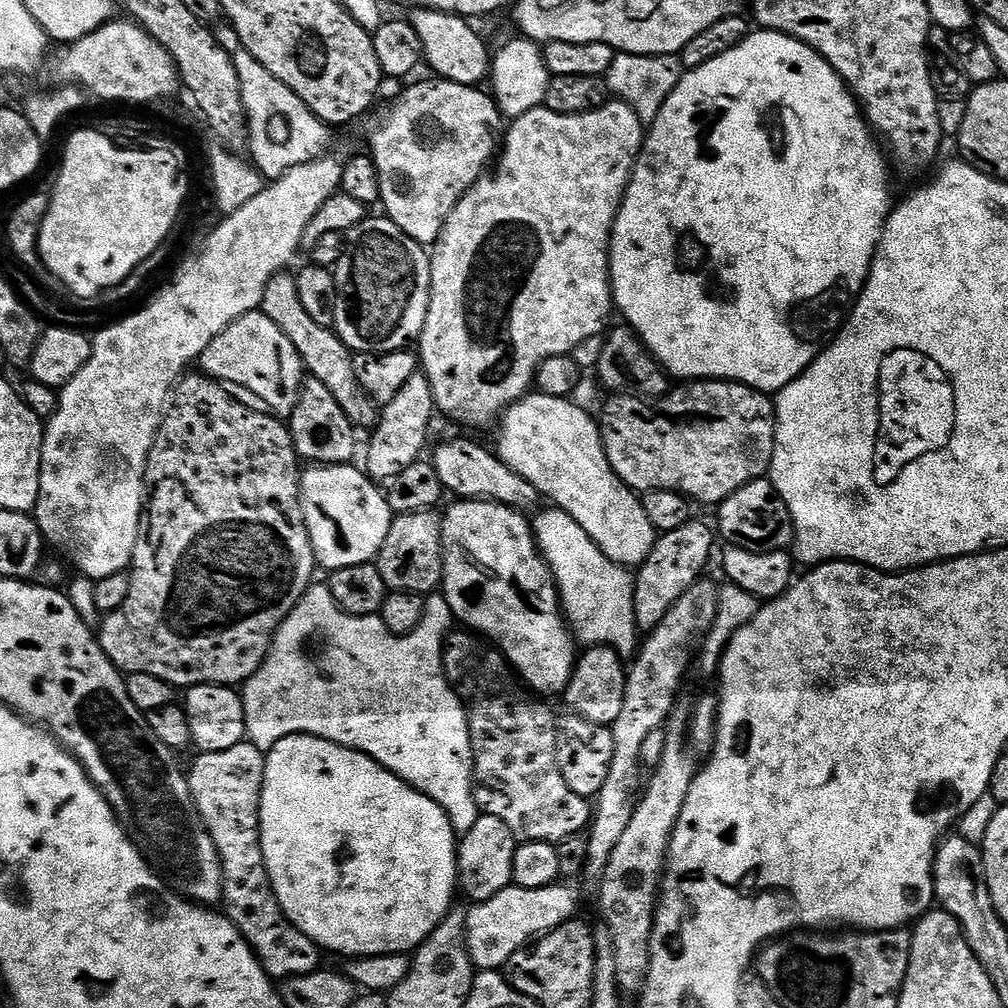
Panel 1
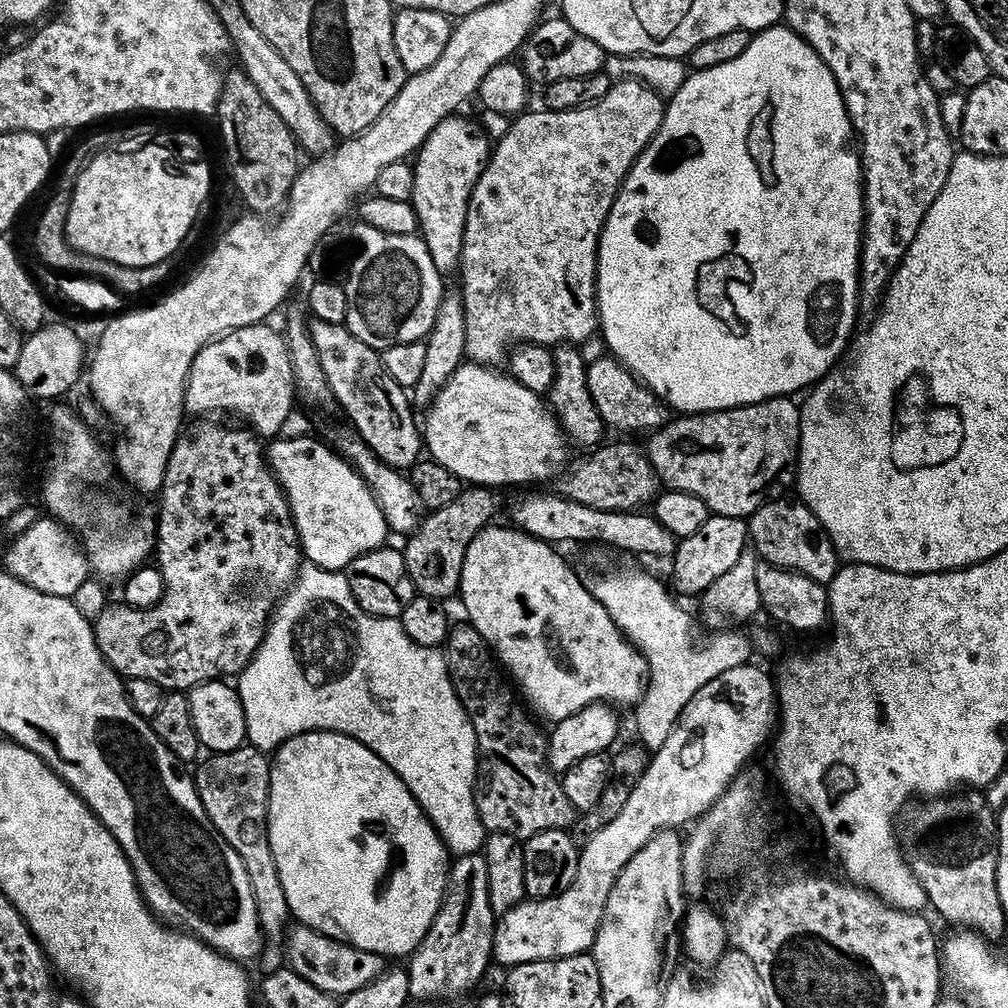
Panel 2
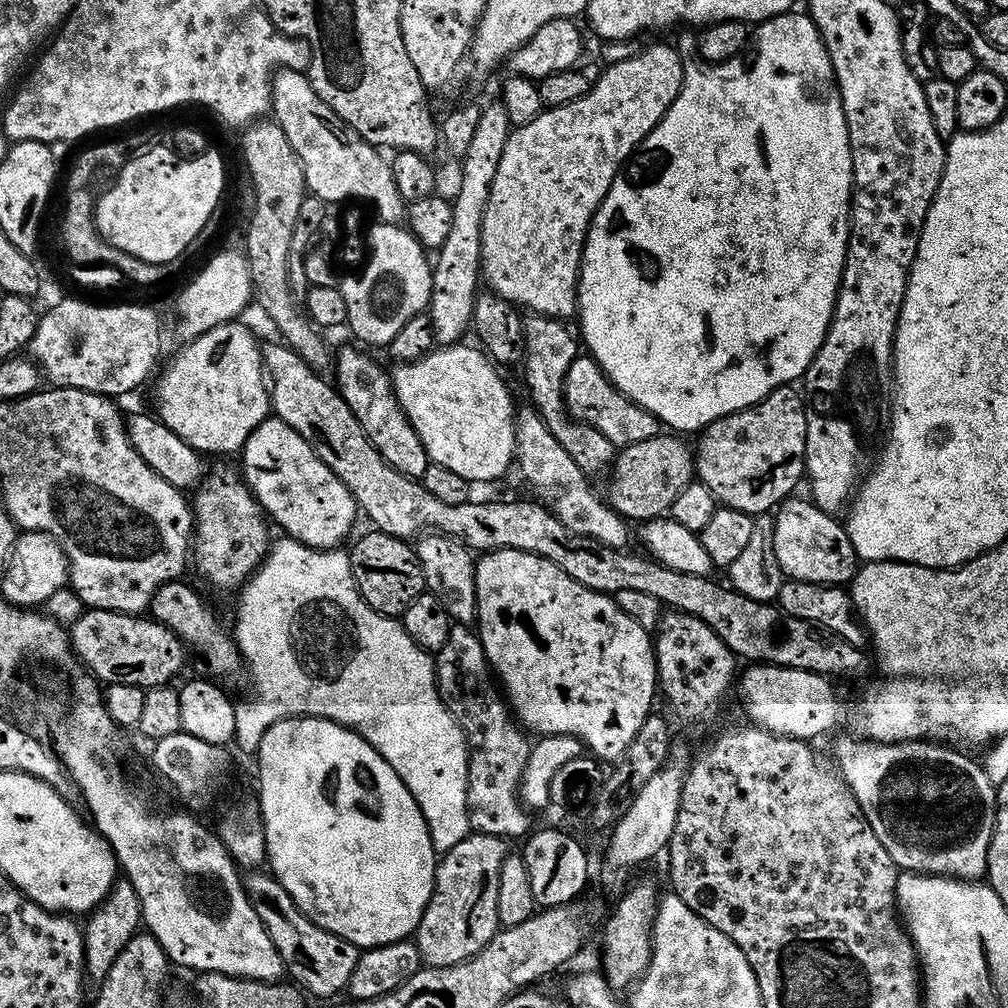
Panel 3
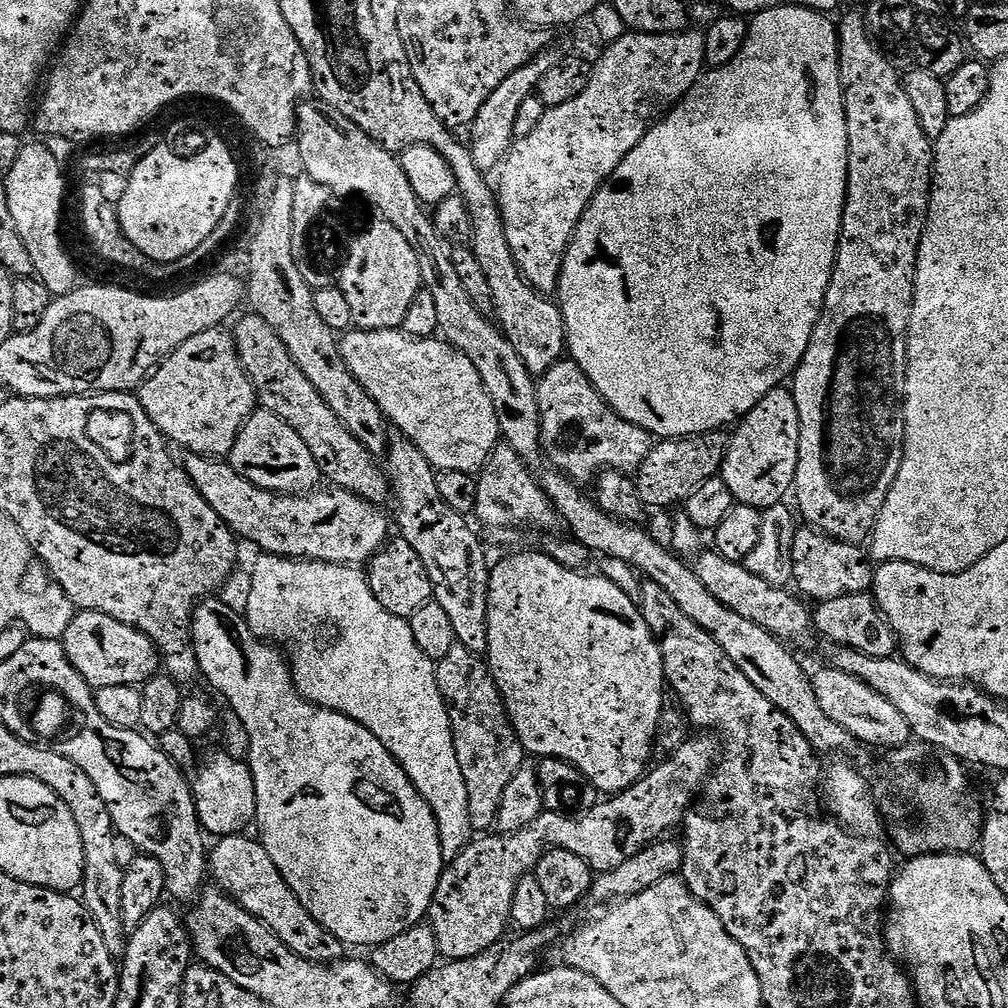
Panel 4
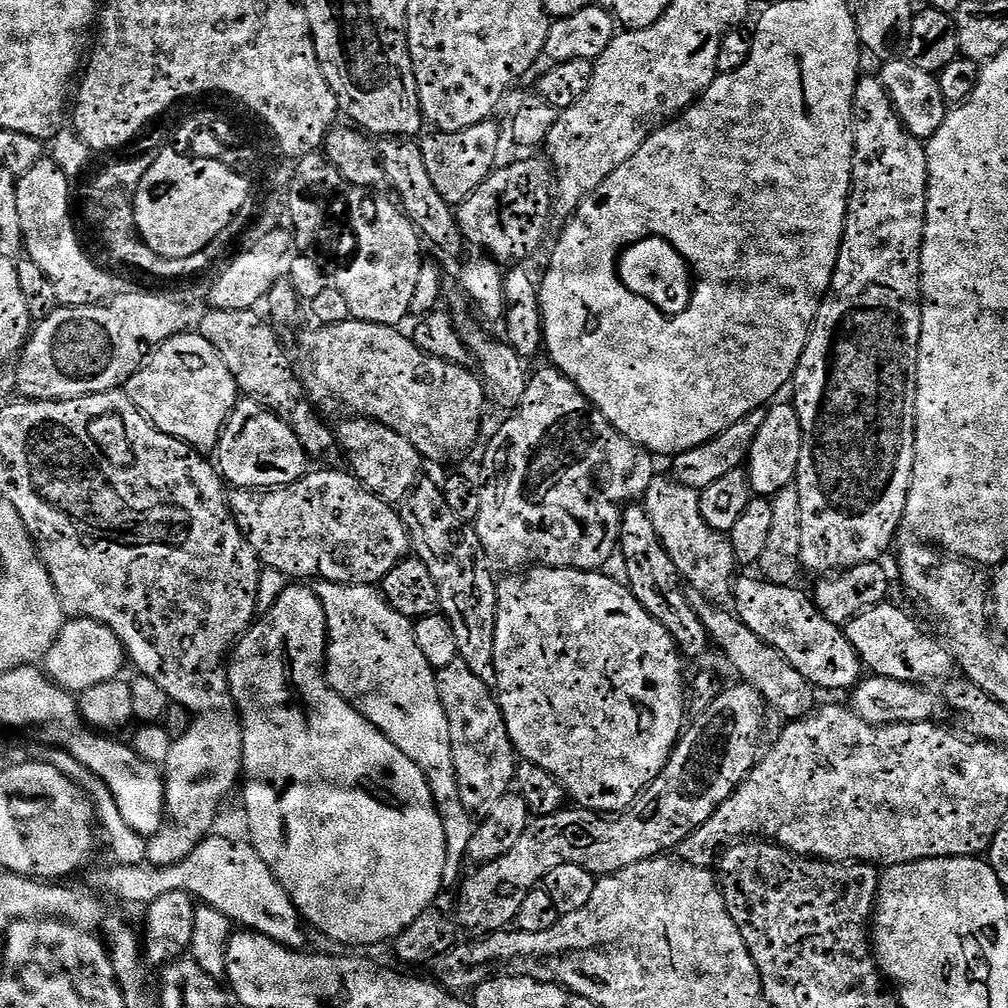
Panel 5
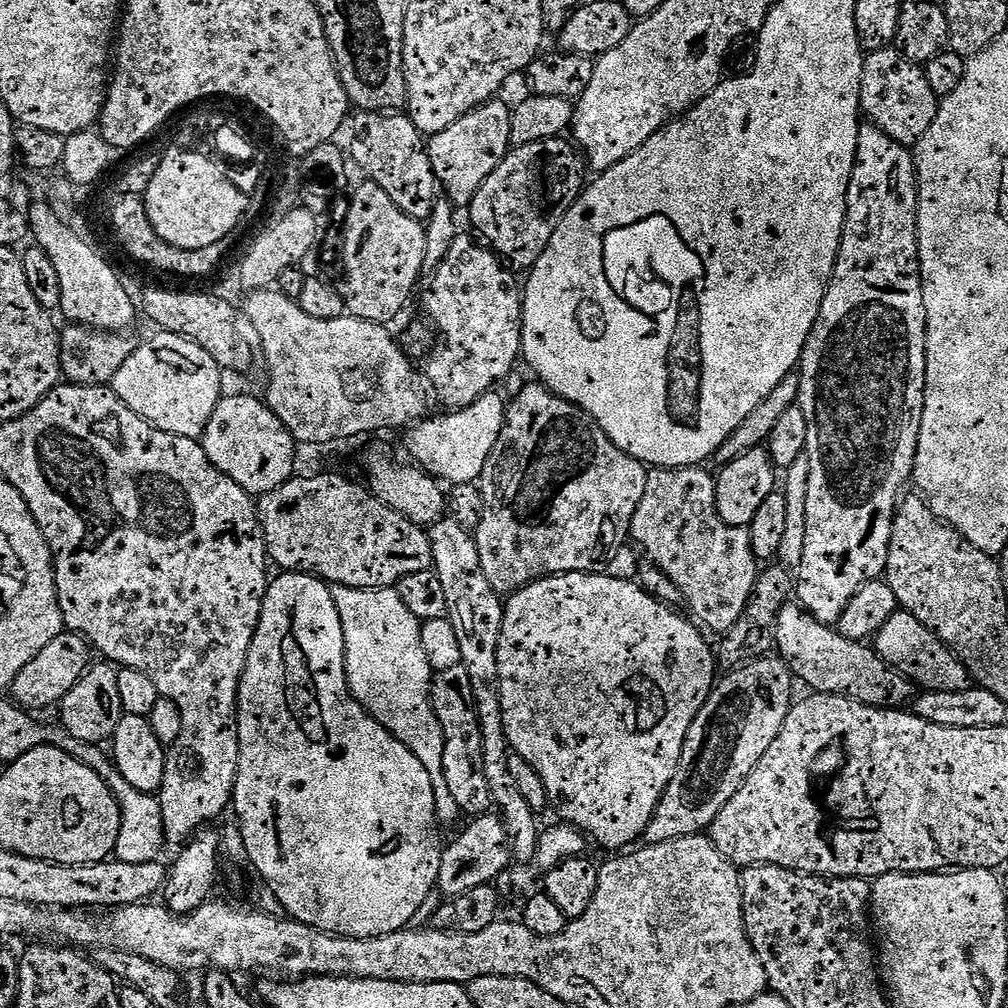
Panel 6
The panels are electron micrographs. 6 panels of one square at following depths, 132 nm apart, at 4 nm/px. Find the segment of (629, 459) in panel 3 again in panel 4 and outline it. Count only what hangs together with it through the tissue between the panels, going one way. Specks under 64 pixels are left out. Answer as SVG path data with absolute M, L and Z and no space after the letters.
M724 430L703 432L697 436L661 439L635 473L640 501L649 509L683 505L684 501L690 498L690 494L694 494L698 486L702 486L702 482L710 482L710 478L721 475L729 439L729 433Z

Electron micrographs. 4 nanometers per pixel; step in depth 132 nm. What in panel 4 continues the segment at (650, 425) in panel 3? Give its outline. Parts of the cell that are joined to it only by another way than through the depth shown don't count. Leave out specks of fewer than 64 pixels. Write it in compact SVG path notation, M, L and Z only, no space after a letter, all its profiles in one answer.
M571 358L558 361L554 366L550 366L550 370L546 370L544 376L539 377L536 397L540 411L540 435L544 438L552 436L552 448L560 452L556 456L555 467L577 482L595 481L596 477L605 470L635 473L654 446L652 433L642 430L642 426L634 422L626 422L626 418L619 416L604 401L600 391L593 386L590 378L586 378L586 374Z

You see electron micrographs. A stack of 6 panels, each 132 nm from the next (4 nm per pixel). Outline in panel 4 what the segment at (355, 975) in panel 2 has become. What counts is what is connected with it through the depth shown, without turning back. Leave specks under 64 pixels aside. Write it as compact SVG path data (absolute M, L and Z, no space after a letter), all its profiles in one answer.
M239 834L219 837L214 844L216 845L213 848L211 845L206 856L206 868L211 879L212 876L216 879L215 887L225 896L229 896L235 904L242 906L242 910L249 912L258 922L266 925L285 946L294 950L294 954L298 954L298 958L306 958L315 964L331 964L332 961L339 960L345 955L346 946L344 943L338 938L334 938L334 934L330 934L330 930L326 930L320 925L308 913L306 906L302 906L302 902L298 902L298 898L282 878L278 866L274 866L270 854L266 854L266 850L260 844L259 839L252 837L251 840L248 834Z

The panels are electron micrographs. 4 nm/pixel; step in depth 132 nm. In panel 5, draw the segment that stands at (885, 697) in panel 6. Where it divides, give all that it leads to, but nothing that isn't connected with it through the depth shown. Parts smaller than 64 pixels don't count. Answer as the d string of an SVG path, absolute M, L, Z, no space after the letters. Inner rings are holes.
M737 575L732 585L731 599L736 600L734 611L740 620L762 642L774 646L817 689L829 688L832 692L851 690L862 679L862 661L860 655L850 646L844 637L841 625L830 622L820 613L815 599L808 596L800 586L790 584L771 584L759 575ZM861 672L861 673L860 673Z

